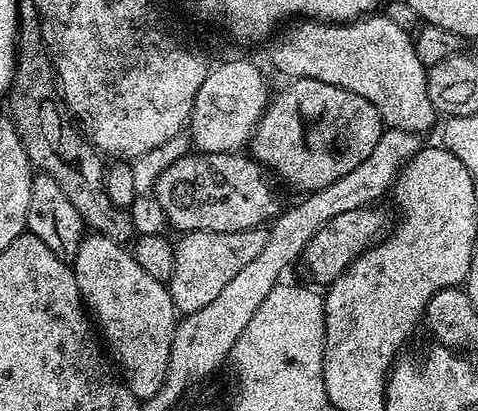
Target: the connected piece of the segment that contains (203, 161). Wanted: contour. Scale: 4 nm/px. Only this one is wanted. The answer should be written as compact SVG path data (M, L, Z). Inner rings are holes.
M211 152L189 154L178 158L158 178L154 195L162 213L165 214L167 227L177 228L177 233L186 232L241 232L247 228L267 225L281 211L282 204L276 201L276 192L269 173L252 159L251 155L240 152Z

